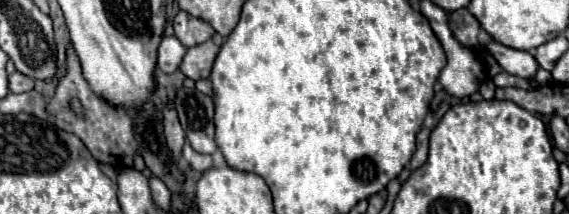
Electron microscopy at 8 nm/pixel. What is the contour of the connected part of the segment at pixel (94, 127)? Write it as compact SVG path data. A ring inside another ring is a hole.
M68 45L68 49L66 49L66 75L60 77L56 95L48 103L48 111L54 115L54 125L78 135L98 163L108 163L114 169L132 167L134 155L138 153L138 143L132 133L132 121L130 121L126 109L110 105L108 101L104 101L90 89L88 81L82 77L80 61L78 61L78 55L72 45ZM74 97L80 99L84 105L84 117L78 117L76 113L70 111L70 99L74 99Z

